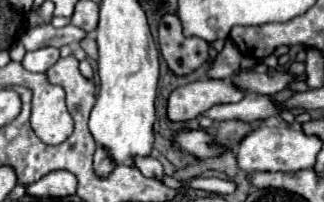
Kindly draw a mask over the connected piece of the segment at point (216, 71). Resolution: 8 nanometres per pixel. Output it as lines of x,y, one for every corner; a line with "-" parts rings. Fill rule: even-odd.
226,39
224,49
218,53
216,63
206,73
206,77
210,77
210,79
230,79
240,69
240,59
242,59
242,55
236,49
236,45
230,39

